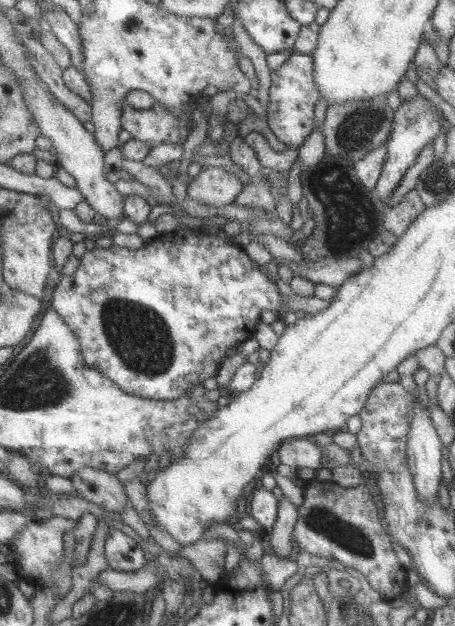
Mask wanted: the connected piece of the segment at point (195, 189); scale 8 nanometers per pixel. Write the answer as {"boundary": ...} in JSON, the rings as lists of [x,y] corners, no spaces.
{"boundary":[[[209,167],[193,178],[187,192],[192,199],[210,207],[226,207],[235,203],[245,187],[237,175],[223,167]]]}

